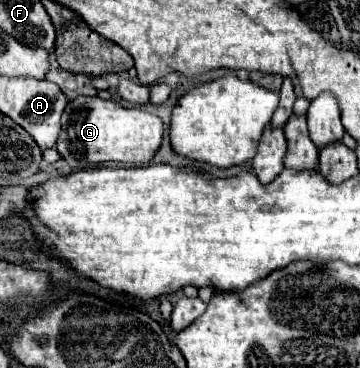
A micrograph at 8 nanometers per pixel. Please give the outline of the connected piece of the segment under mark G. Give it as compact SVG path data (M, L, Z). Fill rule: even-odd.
M76 97L64 109L56 149L72 169L84 169L88 165L106 161L148 163L158 151L162 135L162 119L140 107L124 107L112 99L100 97Z

